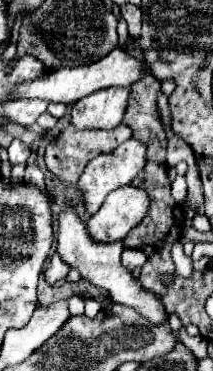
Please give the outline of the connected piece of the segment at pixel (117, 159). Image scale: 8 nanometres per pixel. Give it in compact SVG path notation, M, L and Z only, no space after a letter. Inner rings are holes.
M135 137L135 139L129 139L127 143L119 145L115 151L99 155L99 157L95 157L95 159L91 159L87 163L81 179L77 181L77 187L83 191L83 201L85 201L87 209L89 209L89 213L97 213L99 207L101 207L101 203L105 201L105 197L113 189L117 189L117 187L127 185L127 183L133 181L133 177L145 167L145 161L147 161L145 155L147 155L147 145L141 139Z

